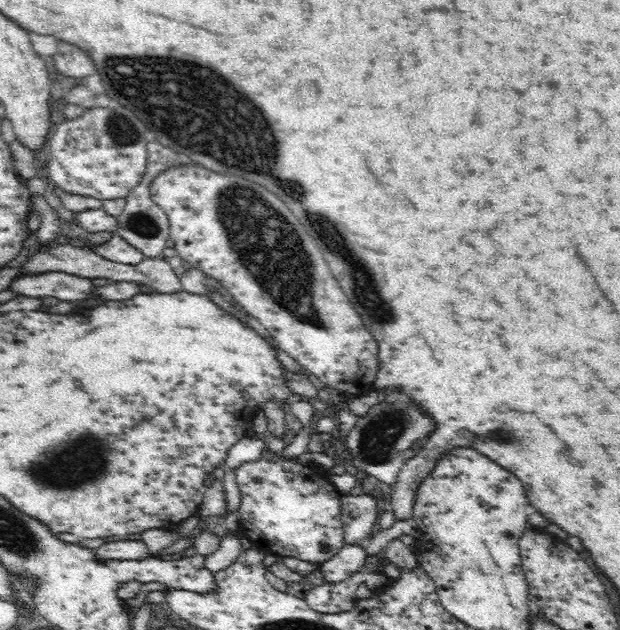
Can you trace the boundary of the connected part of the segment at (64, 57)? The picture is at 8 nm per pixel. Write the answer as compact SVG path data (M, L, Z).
M58 41L57 47L58 51L52 59L54 59L56 69L62 75L82 79L97 73L90 57L78 47L74 47L71 43L64 43L64 41Z

